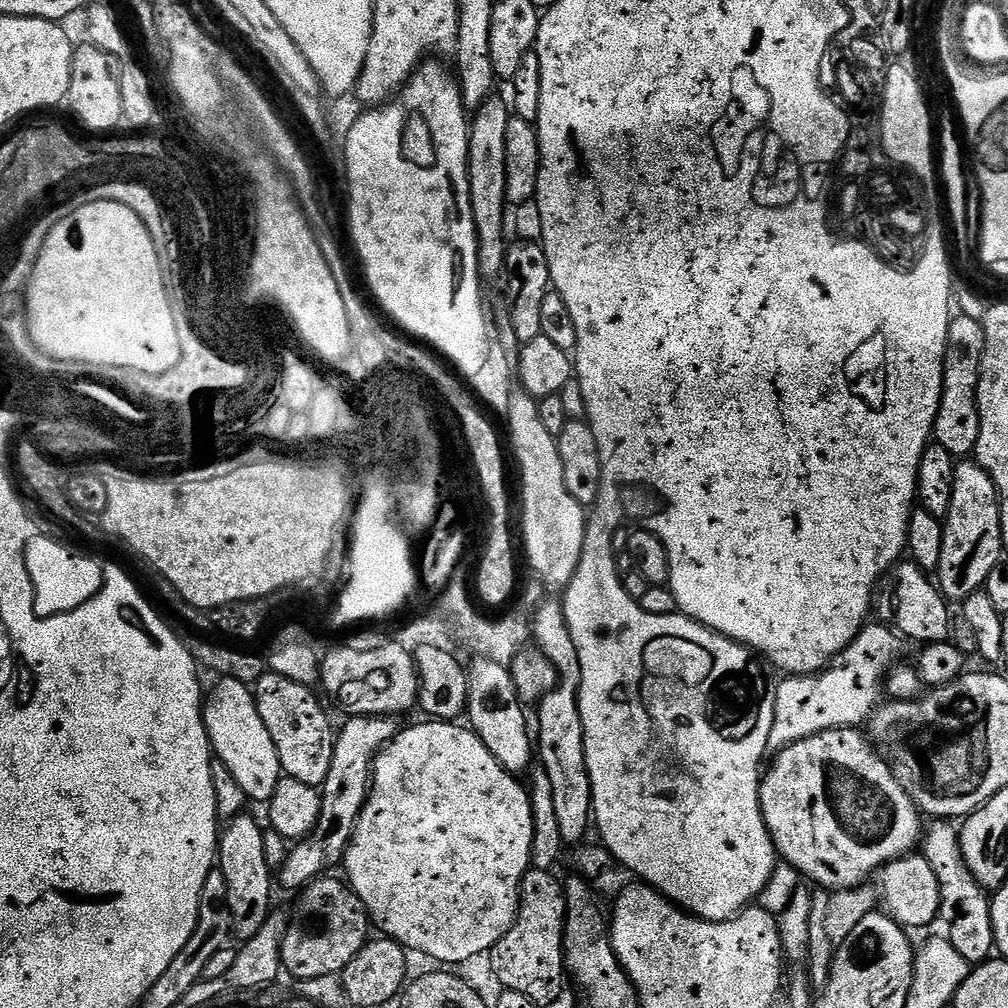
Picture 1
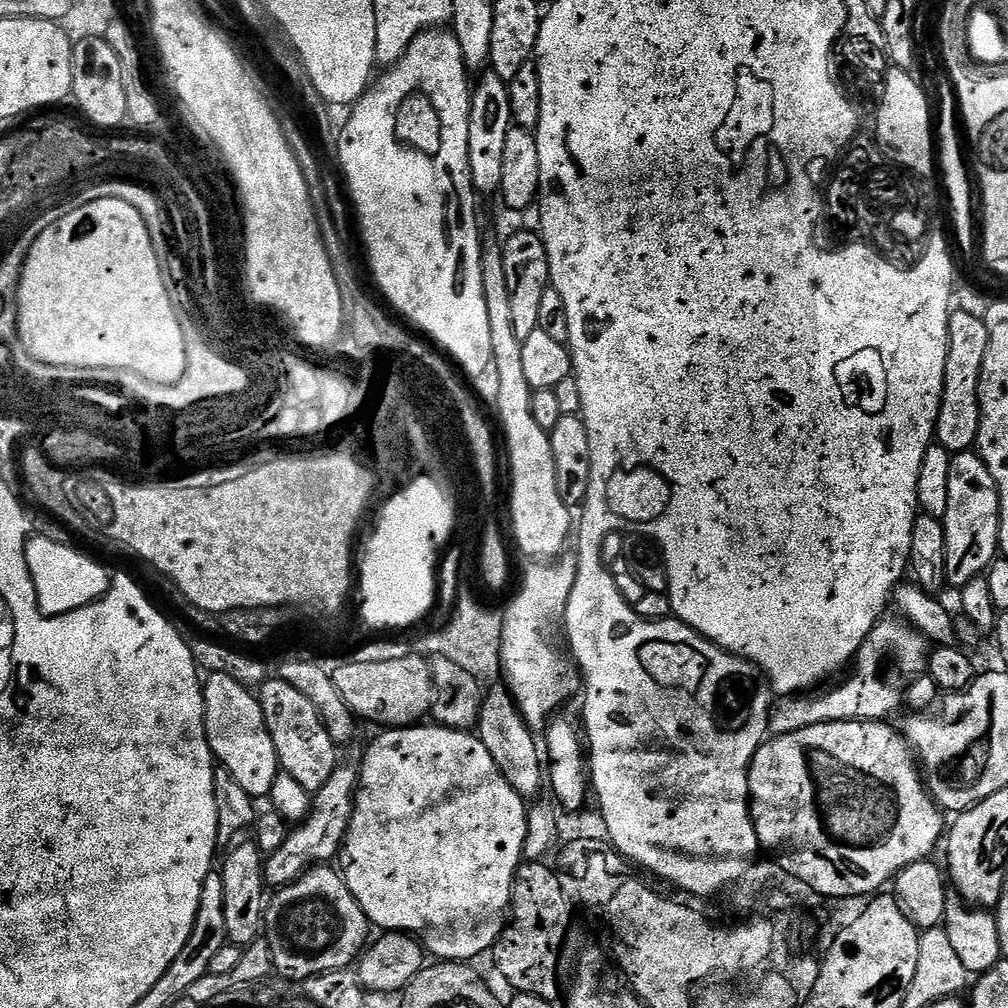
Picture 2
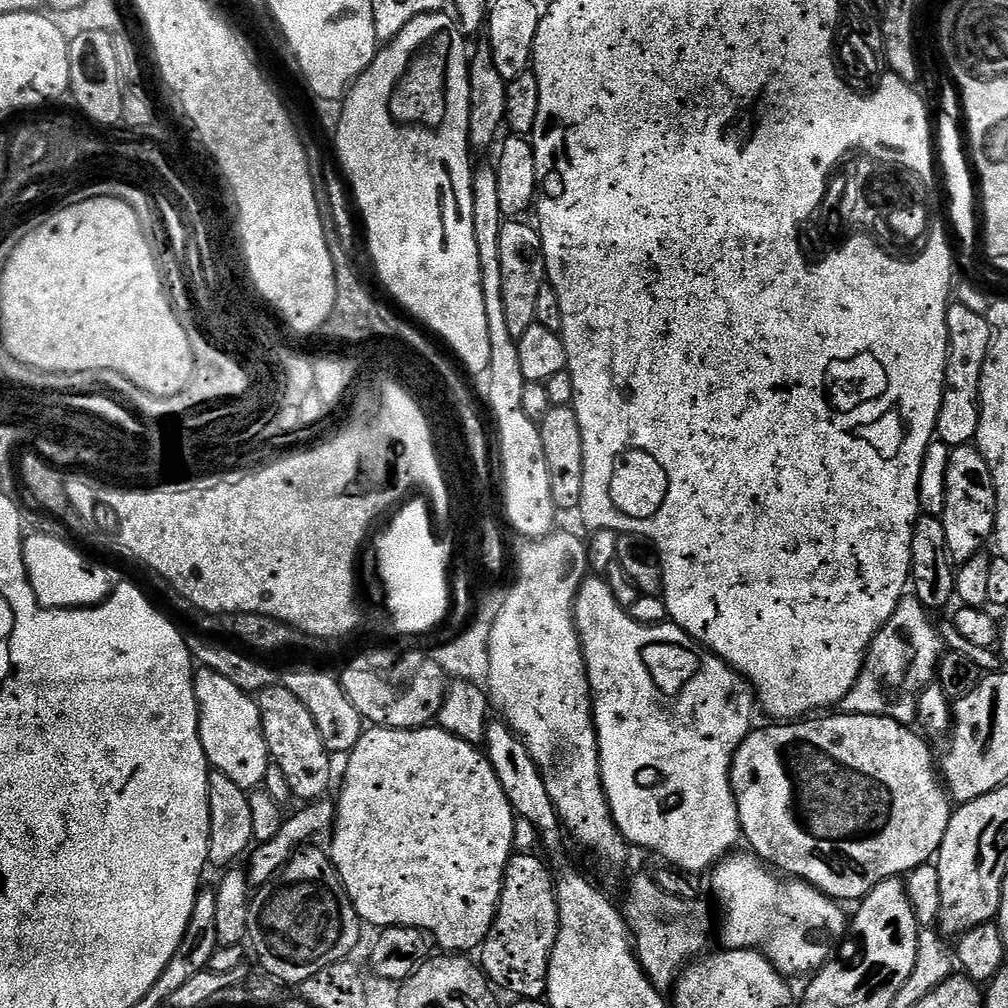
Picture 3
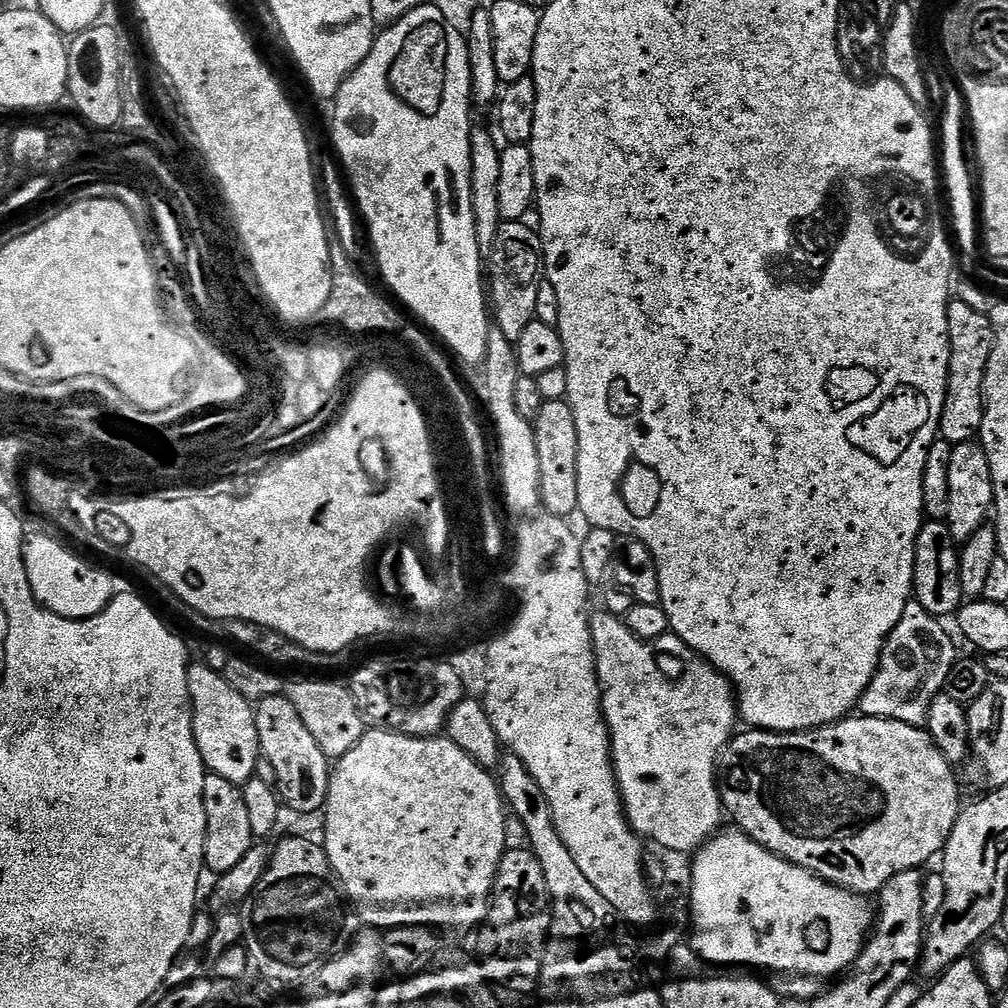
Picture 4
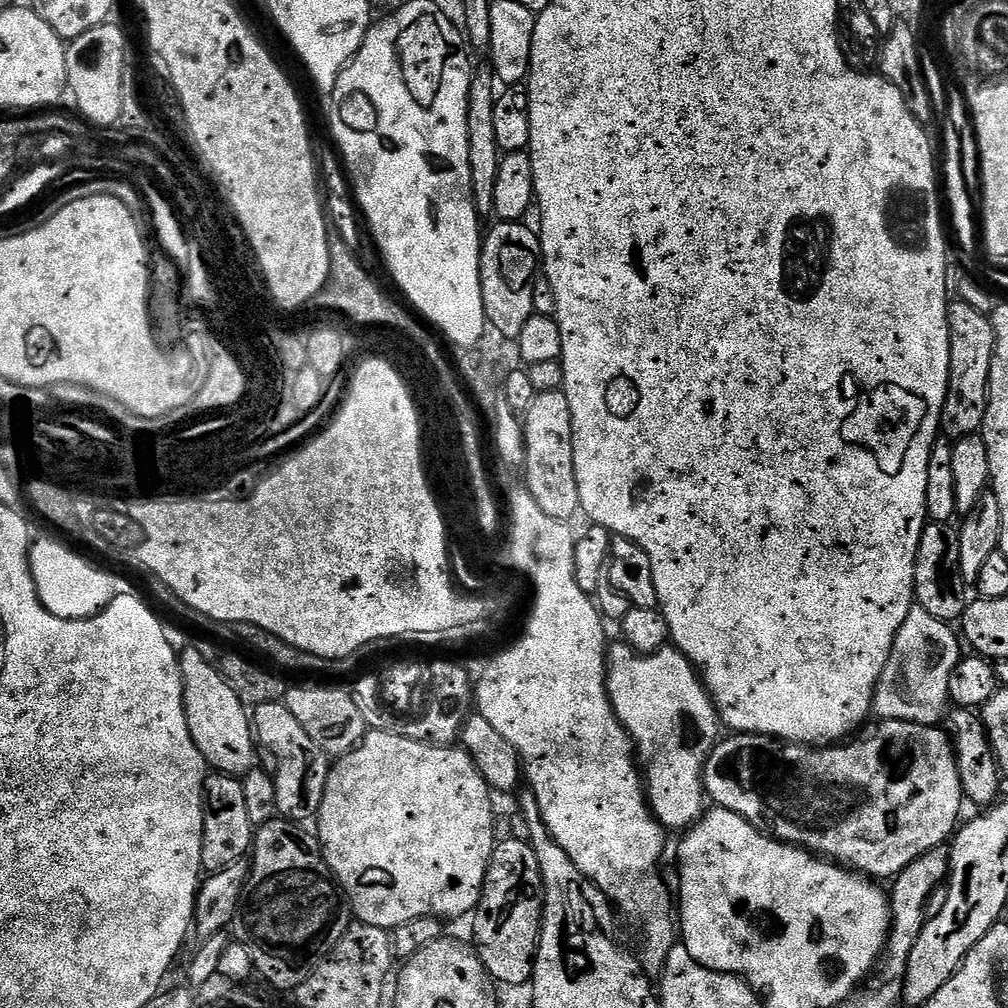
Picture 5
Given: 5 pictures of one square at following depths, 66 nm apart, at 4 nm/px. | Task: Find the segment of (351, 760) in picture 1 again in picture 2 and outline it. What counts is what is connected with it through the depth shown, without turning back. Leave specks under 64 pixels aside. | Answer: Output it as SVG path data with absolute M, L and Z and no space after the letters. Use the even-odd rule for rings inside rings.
M341 763L330 782L311 797L308 816L289 831L286 842L263 861L264 882L269 889L279 890L293 884L302 873L313 866L324 866L339 857L352 817L352 801L356 799L358 772L355 767Z

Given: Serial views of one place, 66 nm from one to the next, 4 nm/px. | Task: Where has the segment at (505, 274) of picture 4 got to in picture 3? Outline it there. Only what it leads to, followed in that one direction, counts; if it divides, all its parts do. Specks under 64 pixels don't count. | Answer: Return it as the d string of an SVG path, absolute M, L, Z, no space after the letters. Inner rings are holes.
M509 219L502 226L500 235L500 250L502 253L502 302L506 305L506 323L510 325L510 334L518 341L530 326L536 323L536 307L538 306L538 290L546 283L546 273L544 271L544 254L542 252L542 242L540 233L531 223L520 224L519 219Z

